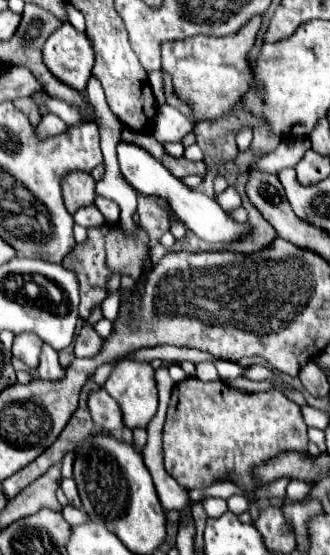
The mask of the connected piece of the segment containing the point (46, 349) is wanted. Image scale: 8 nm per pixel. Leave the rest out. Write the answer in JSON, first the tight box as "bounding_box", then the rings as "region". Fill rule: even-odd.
{"bounding_box":[37,344,65,380],"region":[[[43,344],[43,348],[41,348],[37,372],[43,380],[61,380],[63,378],[65,370],[61,368],[61,364],[57,360],[57,350],[53,350],[49,344]]]}

